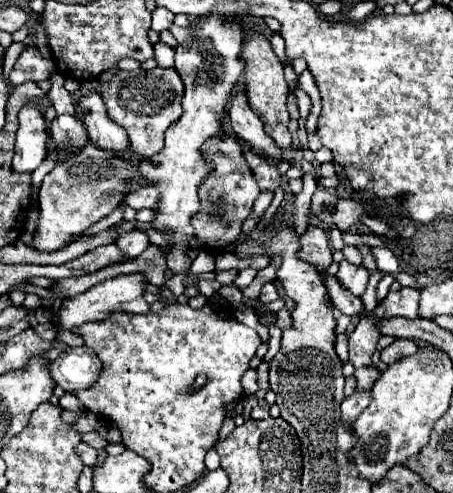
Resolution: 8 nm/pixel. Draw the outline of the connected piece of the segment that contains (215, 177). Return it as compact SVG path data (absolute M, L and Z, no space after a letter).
M232 137L208 139L202 153L204 159L216 163L216 169L206 177L206 181L198 189L200 211L192 215L192 227L194 227L194 235L206 247L210 247L214 255L218 255L224 251L224 247L236 243L236 237L242 233L242 223L250 217L252 205L260 195L260 189L248 169L248 163L242 157L242 145L238 139Z

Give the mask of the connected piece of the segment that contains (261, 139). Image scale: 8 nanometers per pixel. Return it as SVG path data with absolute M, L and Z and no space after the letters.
M240 89L232 97L228 115L230 115L230 123L232 123L232 129L238 135L238 139L242 139L244 143L248 143L252 149L268 155L270 159L280 159L280 149L264 133L260 119L256 117L256 113L248 105L248 97L246 97L244 89Z

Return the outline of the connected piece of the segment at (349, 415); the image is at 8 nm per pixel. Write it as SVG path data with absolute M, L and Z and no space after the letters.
M356 391L348 397L344 397L342 401L342 421L344 425L350 425L352 421L356 421L358 413L372 401L372 393L370 391Z

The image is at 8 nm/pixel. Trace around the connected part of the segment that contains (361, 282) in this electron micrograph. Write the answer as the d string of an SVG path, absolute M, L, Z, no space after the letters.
M342 261L340 269L336 273L336 279L352 295L360 297L368 285L368 271L364 267L356 267L356 265L350 265L348 261Z

